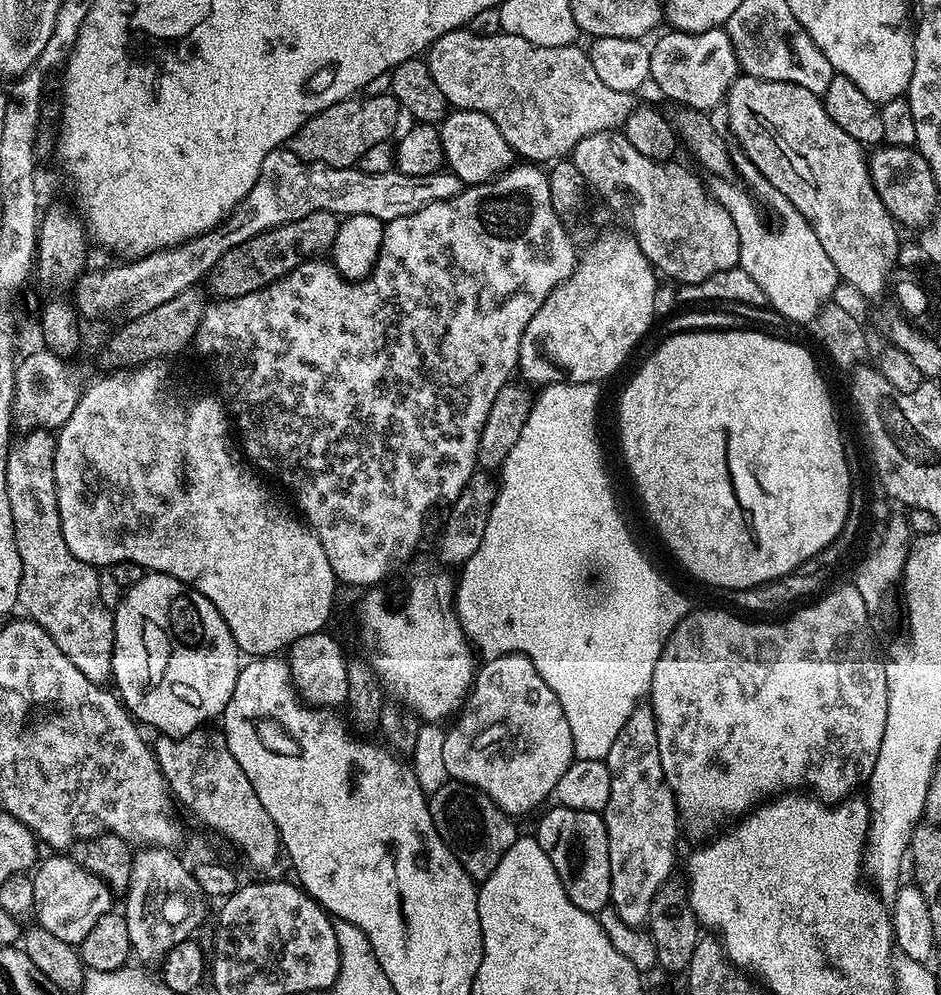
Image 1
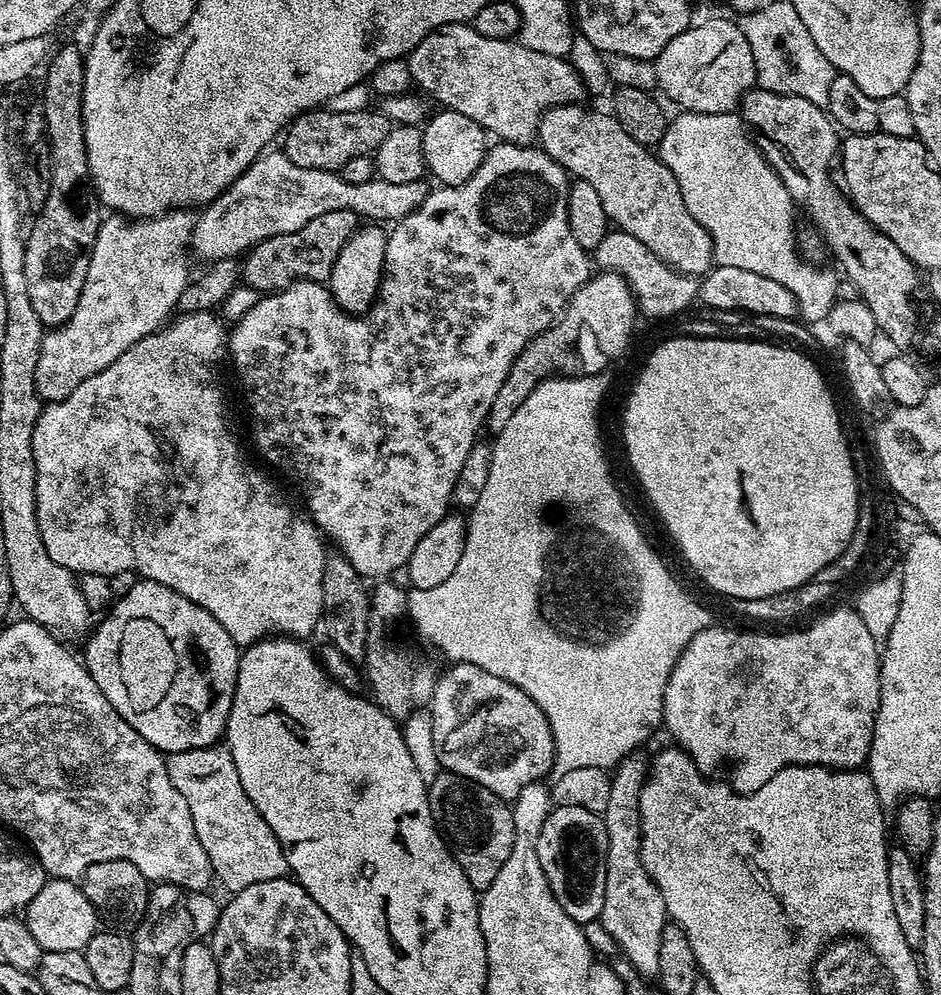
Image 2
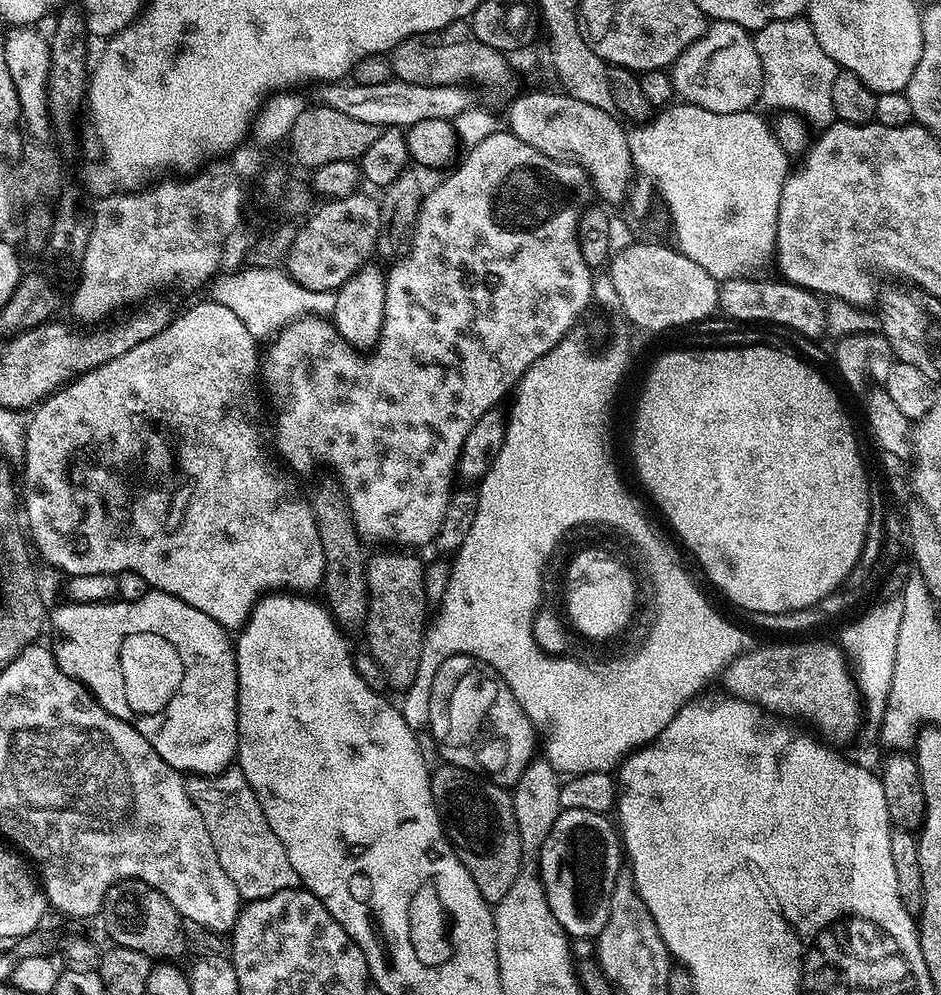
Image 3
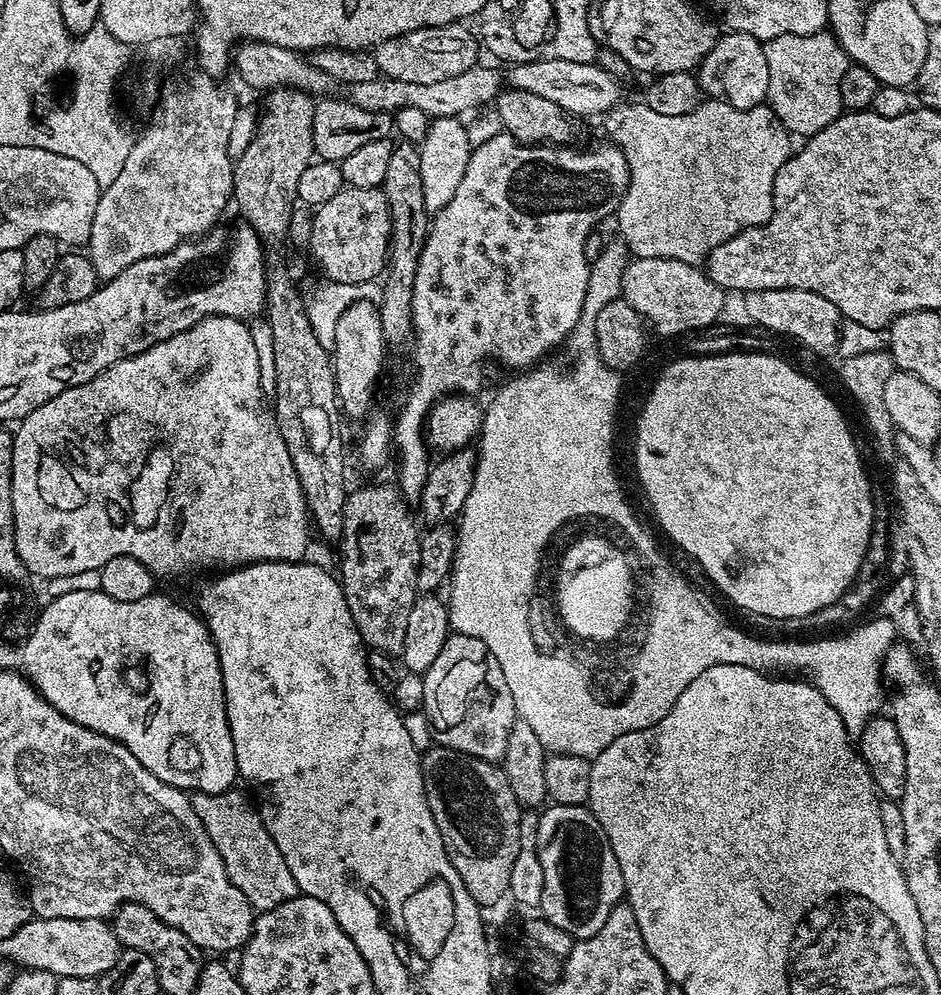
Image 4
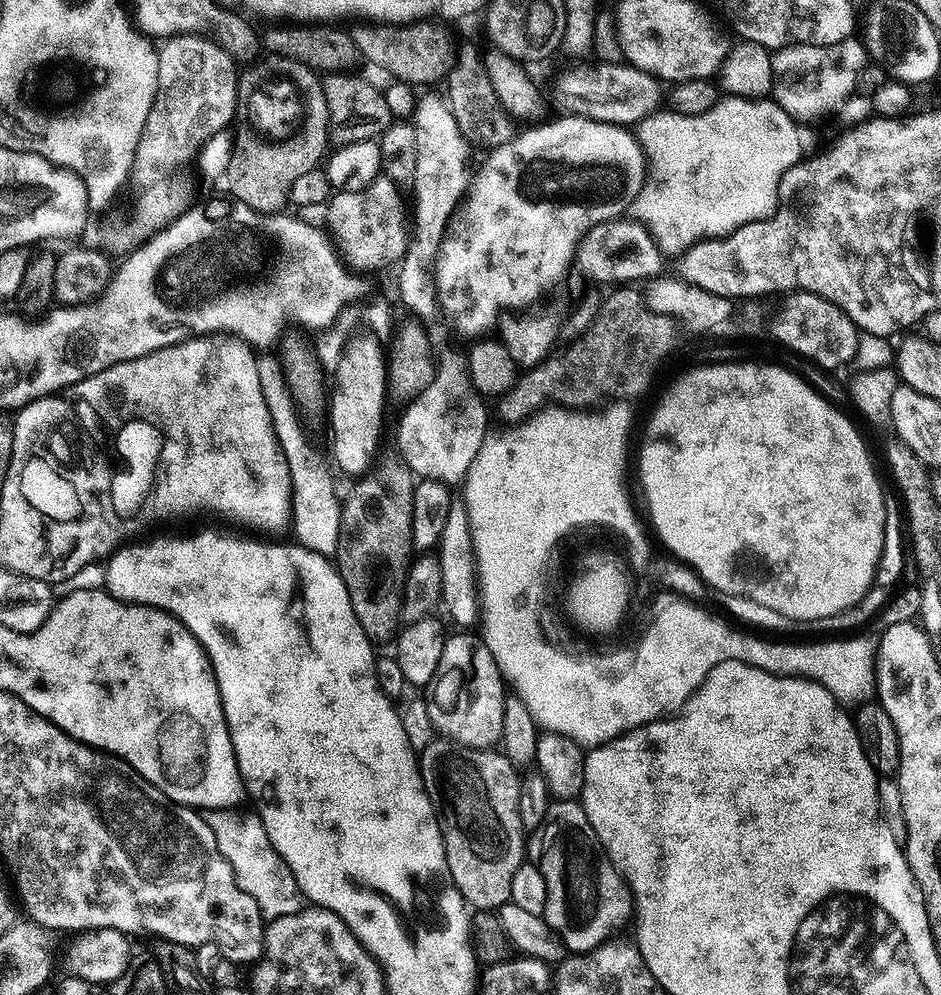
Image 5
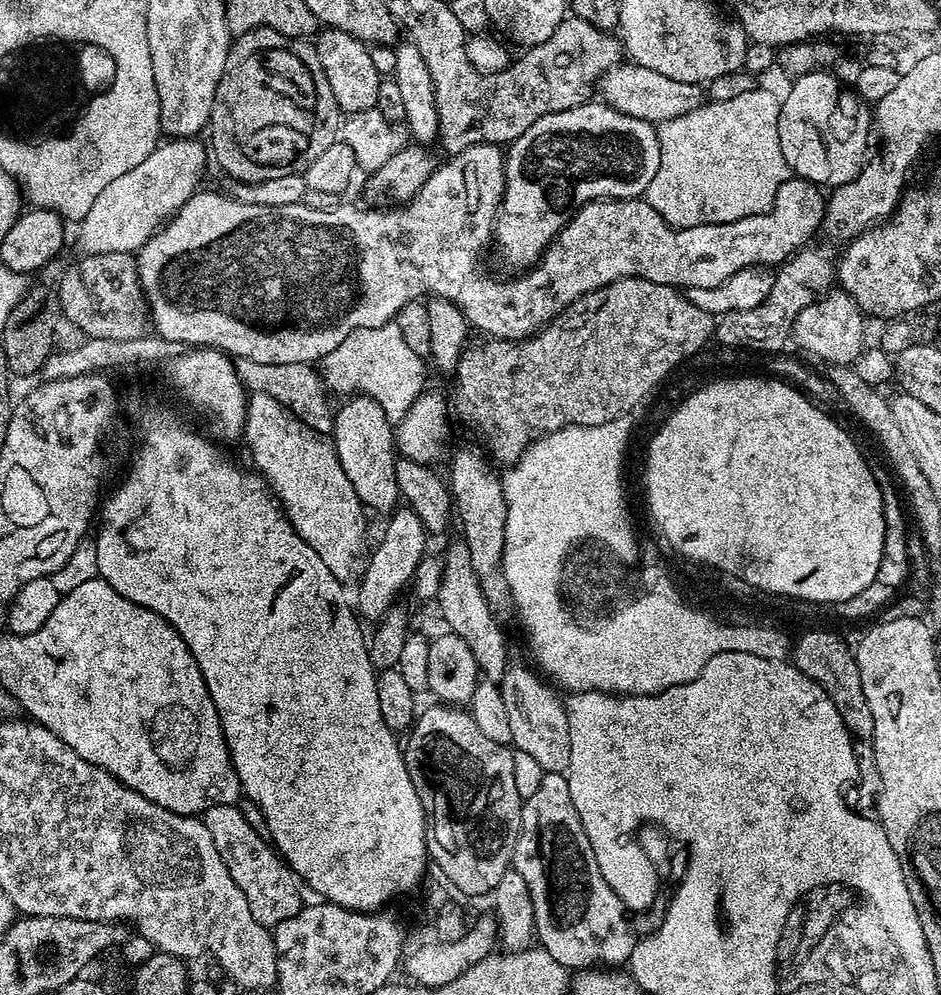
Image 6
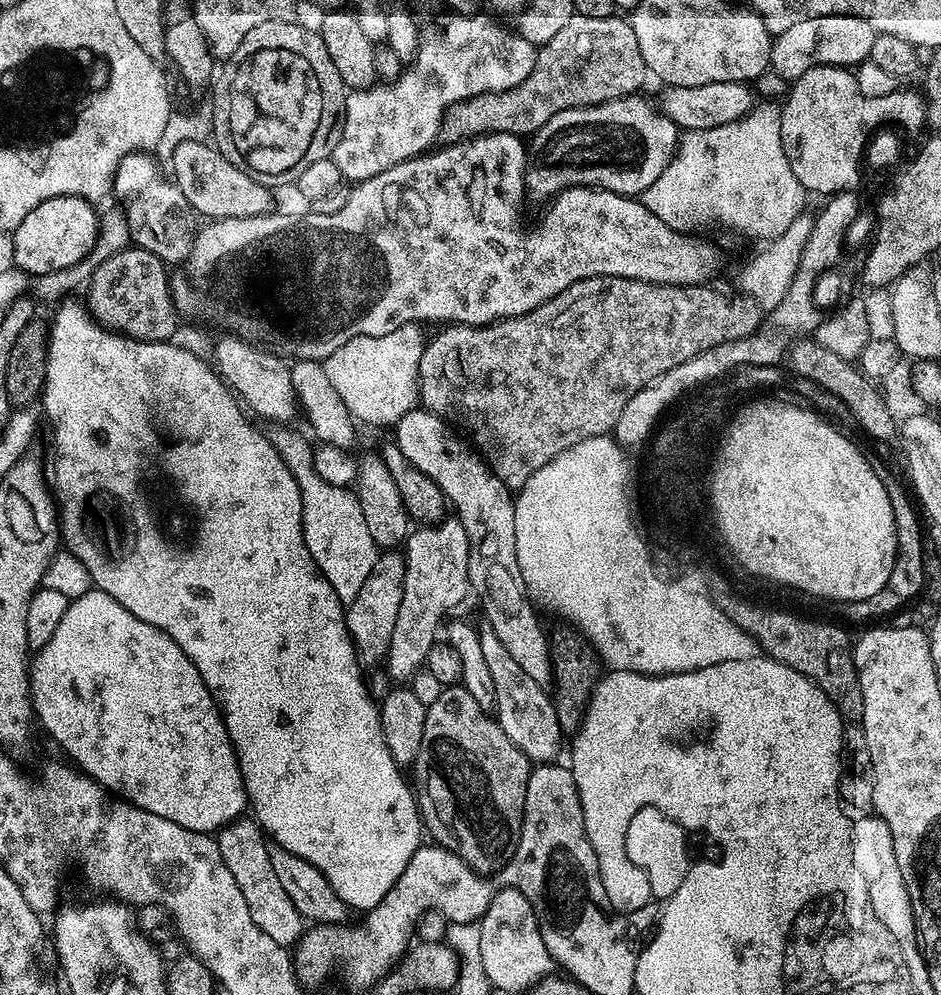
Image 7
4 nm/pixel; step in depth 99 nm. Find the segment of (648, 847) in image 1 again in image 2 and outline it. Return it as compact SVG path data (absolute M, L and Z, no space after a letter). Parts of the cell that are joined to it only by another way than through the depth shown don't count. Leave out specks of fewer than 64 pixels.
M640 754L625 756L611 773L610 803L603 812L604 825L608 835L608 853L606 854L606 902L602 906L600 924L609 932L616 943L619 955L632 963L645 978L659 973L658 950L662 946L662 930L666 923L664 899L650 874L642 866L640 857L640 791L648 776L650 764Z

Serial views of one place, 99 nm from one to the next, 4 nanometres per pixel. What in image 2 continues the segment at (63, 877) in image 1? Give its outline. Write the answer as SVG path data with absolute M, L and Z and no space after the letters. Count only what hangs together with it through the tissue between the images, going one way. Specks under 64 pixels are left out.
M45 879L42 890L34 894L26 909L30 934L34 934L34 942L38 942L44 952L83 952L90 938L98 931L96 920L98 921L98 913L90 898L86 898L79 883L70 880Z

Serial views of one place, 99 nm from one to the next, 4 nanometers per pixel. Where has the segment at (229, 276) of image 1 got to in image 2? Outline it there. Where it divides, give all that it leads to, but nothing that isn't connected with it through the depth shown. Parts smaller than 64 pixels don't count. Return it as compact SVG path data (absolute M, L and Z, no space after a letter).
M334 210L330 214L322 214L314 218L314 222L306 222L302 230L294 230L290 234L278 234L274 238L266 238L249 248L242 260L242 280L257 294L278 292L299 280L327 281L330 270L334 270L334 262L338 258L338 250L346 246L348 239L356 232L358 217L350 210Z

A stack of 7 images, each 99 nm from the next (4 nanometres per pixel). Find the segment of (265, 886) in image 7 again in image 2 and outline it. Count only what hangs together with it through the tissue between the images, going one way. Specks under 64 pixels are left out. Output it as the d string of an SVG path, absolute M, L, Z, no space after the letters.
M213 746L210 748L199 748L198 750L174 752L167 757L167 761L170 782L174 782L178 794L182 794L182 798L186 798L186 802L190 802L190 818L194 818L194 830L198 834L198 842L202 842L202 850L206 850L206 854L210 858L215 879L217 881L221 880L221 882L229 888L229 893L235 894L246 890L246 886L254 886L254 882L283 880L289 875L288 863L284 857L282 846L278 842L278 838L274 838L274 830L270 830L270 826L266 826L266 818L262 818L262 814L258 814L254 802L250 802L250 798L246 798L246 790L242 790L242 778L238 778L238 770L234 766L234 758L230 754L230 750L227 746Z

